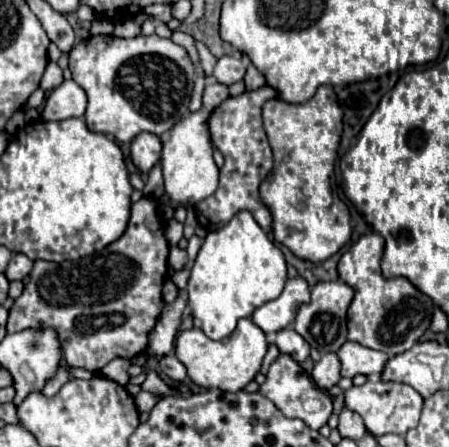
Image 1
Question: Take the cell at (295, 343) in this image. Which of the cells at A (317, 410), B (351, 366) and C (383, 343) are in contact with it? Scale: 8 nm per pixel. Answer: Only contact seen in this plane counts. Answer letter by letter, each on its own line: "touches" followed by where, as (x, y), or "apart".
A: touches (292, 356)
B: apart
C: apart

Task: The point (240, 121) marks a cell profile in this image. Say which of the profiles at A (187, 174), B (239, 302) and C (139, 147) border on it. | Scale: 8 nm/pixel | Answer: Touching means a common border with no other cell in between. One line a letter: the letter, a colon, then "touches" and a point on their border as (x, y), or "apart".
A: touches (213, 192)
B: touches (235, 214)
C: apart

